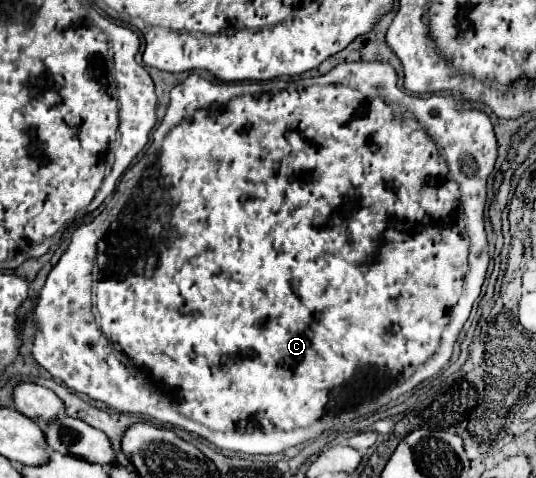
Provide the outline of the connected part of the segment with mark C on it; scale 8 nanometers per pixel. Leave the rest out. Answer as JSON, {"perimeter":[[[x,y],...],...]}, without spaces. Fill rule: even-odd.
{"perimeter":[[[351,62],[351,64],[339,64],[339,65],[338,65],[338,66],[337,66],[337,67],[335,67],[335,68],[334,68],[334,69],[333,69],[333,70],[331,70],[331,71],[330,71],[330,72],[329,72],[329,73],[327,73],[327,74],[325,74],[325,75],[322,75],[322,76],[318,76],[318,77],[311,77],[311,78],[309,78],[309,86],[305,86],[305,84],[301,84],[301,82],[291,82],[291,84],[287,84],[287,86],[285,86],[285,88],[267,88],[267,90],[259,90],[259,88],[261,88],[261,86],[259,86],[259,84],[257,84],[257,82],[205,82],[205,80],[203,80],[203,78],[197,78],[197,74],[193,74],[193,76],[189,76],[189,78],[187,78],[187,80],[185,80],[185,82],[181,82],[181,84],[177,84],[177,86],[175,86],[175,88],[173,88],[173,90],[171,90],[171,92],[169,92],[169,98],[171,98],[171,100],[169,100],[169,108],[167,108],[167,114],[165,114],[165,118],[163,118],[163,122],[161,122],[161,126],[157,126],[157,130],[155,130],[155,132],[153,132],[153,142],[151,142],[151,144],[161,144],[161,146],[159,146],[159,150],[157,150],[157,152],[155,152],[155,154],[149,154],[149,150],[147,150],[147,152],[145,152],[145,154],[143,154],[143,156],[141,156],[141,160],[139,160],[139,162],[137,162],[137,164],[135,164],[135,166],[133,166],[133,168],[129,168],[129,170],[127,170],[127,172],[125,172],[125,174],[123,174],[123,176],[121,176],[121,180],[119,180],[119,184],[117,184],[117,190],[115,190],[115,194],[113,194],[113,198],[111,198],[111,206],[109,206],[109,208],[107,208],[107,210],[105,210],[105,212],[103,212],[103,214],[109,214],[109,216],[107,216],[107,232],[105,232],[105,234],[103,234],[103,236],[101,236],[101,240],[99,240],[99,244],[103,244],[103,246],[99,246],[99,256],[97,256],[97,236],[95,236],[95,230],[97,230],[97,224],[95,224],[95,222],[91,222],[91,224],[85,224],[85,226],[81,226],[81,228],[77,228],[77,230],[75,230],[75,232],[73,232],[73,238],[71,238],[71,244],[69,244],[69,248],[67,248],[67,250],[65,250],[65,254],[63,254],[63,256],[61,256],[61,260],[59,260],[59,262],[57,262],[57,266],[55,266],[55,268],[53,268],[53,270],[51,270],[51,272],[49,272],[49,276],[47,276],[47,282],[45,282],[45,286],[43,286],[43,290],[41,290],[41,294],[39,294],[39,302],[37,302],[37,308],[35,308],[35,320],[37,320],[37,322],[39,322],[39,332],[37,332],[37,334],[35,334],[35,342],[33,342],[33,358],[35,358],[35,360],[37,360],[37,364],[39,364],[39,366],[43,366],[43,368],[45,368],[45,370],[47,370],[47,372],[49,372],[49,374],[53,374],[53,376],[55,376],[55,378],[59,378],[59,380],[61,380],[61,382],[65,382],[65,384],[67,384],[67,386],[69,386],[69,388],[71,388],[71,390],[75,390],[75,392],[83,392],[83,394],[87,394],[87,396],[89,396],[89,398],[93,398],[93,400],[99,400],[99,402],[105,402],[105,404],[107,404],[107,406],[109,406],[109,412],[111,412],[111,413],[113,413],[113,412],[115,412],[115,413],[118,413],[118,414],[120,414],[120,413],[121,413],[121,414],[133,414],[133,416],[139,416],[139,418],[143,418],[143,420],[139,420],[139,422],[140,422],[140,421],[148,421],[148,422],[153,422],[153,423],[154,423],[154,424],[157,424],[157,425],[161,425],[161,426],[163,426],[163,425],[165,425],[165,426],[167,426],[167,427],[170,427],[170,428],[173,428],[173,429],[181,429],[181,430],[185,430],[185,431],[187,431],[187,432],[189,432],[189,433],[190,433],[190,434],[192,434],[192,435],[195,435],[195,438],[197,438],[197,440],[199,440],[199,441],[200,441],[200,442],[203,442],[203,443],[204,443],[204,444],[205,444],[205,445],[206,445],[206,446],[208,446],[208,447],[209,447],[209,448],[213,448],[213,450],[215,450],[215,452],[219,452],[219,450],[220,450],[220,451],[221,451],[221,450],[235,450],[235,452],[245,452],[245,454],[279,454],[279,452],[283,452],[283,450],[287,450],[287,448],[291,448],[291,446],[297,446],[297,444],[301,444],[301,442],[305,442],[305,440],[313,440],[313,438],[315,438],[315,434],[317,434],[317,428],[315,428],[315,430],[309,430],[309,424],[313,424],[313,422],[315,422],[315,420],[319,420],[319,416],[323,416],[323,412],[325,412],[325,406],[327,406],[327,402],[329,402],[329,392],[331,392],[331,390],[333,390],[333,388],[337,388],[337,386],[339,386],[339,384],[343,384],[343,382],[345,382],[345,380],[349,380],[349,378],[351,378],[351,376],[353,376],[353,374],[355,374],[355,370],[357,370],[357,368],[359,368],[359,366],[363,366],[363,364],[377,364],[377,366],[385,366],[385,368],[387,368],[387,370],[395,370],[395,372],[401,372],[401,370],[403,370],[403,368],[409,368],[409,366],[411,366],[411,377],[410,377],[410,378],[409,378],[409,379],[407,379],[407,380],[406,380],[406,381],[405,381],[405,382],[403,382],[403,383],[402,383],[402,384],[401,384],[401,385],[399,385],[399,386],[398,386],[398,390],[392,390],[392,391],[393,391],[393,392],[395,392],[395,393],[396,393],[396,394],[397,394],[397,396],[400,396],[400,395],[402,395],[402,394],[404,394],[404,393],[405,393],[405,392],[408,392],[408,391],[410,391],[410,390],[411,390],[411,389],[413,389],[413,388],[414,388],[414,387],[416,387],[416,386],[417,386],[417,385],[419,385],[419,384],[420,384],[420,383],[422,383],[422,382],[423,382],[423,381],[425,381],[425,380],[426,380],[426,379],[429,379],[429,378],[431,378],[431,377],[432,377],[432,376],[433,376],[433,375],[435,375],[435,374],[436,374],[436,373],[437,373],[437,372],[439,372],[439,370],[441,370],[441,368],[443,368],[443,366],[445,366],[445,364],[447,364],[447,362],[449,362],[449,359],[450,359],[450,358],[451,358],[451,354],[453,354],[453,344],[455,344],[455,340],[457,340],[457,338],[459,338],[459,332],[461,332],[461,326],[464,326],[464,324],[465,324],[465,322],[466,322],[466,321],[467,321],[467,319],[468,319],[468,317],[469,317],[469,315],[470,315],[470,313],[471,313],[471,310],[472,310],[472,307],[473,307],[473,304],[474,304],[474,302],[475,302],[475,301],[476,301],[476,299],[477,299],[477,298],[478,298],[478,297],[479,297],[479,296],[480,296],[480,293],[481,293],[481,287],[482,287],[482,285],[483,285],[483,280],[485,280],[485,272],[487,272],[487,269],[488,269],[488,266],[489,266],[489,253],[488,253],[488,252],[489,252],[489,246],[488,246],[488,242],[487,242],[487,236],[486,236],[486,232],[485,232],[485,224],[483,224],[483,208],[485,208],[485,192],[487,192],[487,178],[489,178],[489,174],[491,174],[491,172],[493,172],[493,168],[495,168],[495,160],[497,160],[497,138],[495,138],[495,134],[493,134],[493,126],[491,126],[491,122],[489,122],[489,124],[487,124],[487,116],[485,116],[485,114],[483,114],[483,112],[479,112],[479,110],[467,110],[467,112],[459,112],[459,110],[457,110],[457,106],[455,106],[455,100],[453,100],[453,98],[451,98],[451,96],[439,96],[439,95],[436,95],[436,94],[433,94],[433,95],[430,95],[430,96],[428,96],[428,97],[425,97],[425,98],[421,98],[421,97],[420,97],[420,96],[418,96],[418,95],[414,95],[414,94],[408,94],[408,93],[407,93],[407,92],[406,92],[406,91],[405,91],[405,90],[402,90],[402,89],[400,89],[400,88],[397,88],[397,74],[395,74],[395,70],[393,70],[393,66],[391,66],[391,64],[381,64],[381,62]],[[193,108],[201,108],[201,110],[197,110],[197,112],[195,112],[195,114],[193,114],[193,116],[191,116],[191,118],[185,118],[185,112],[193,112]],[[429,136],[431,136],[431,138],[433,138],[433,140],[437,140],[437,146],[439,146],[439,148],[441,148],[441,152],[445,152],[445,158],[443,158],[443,156],[441,156],[441,152],[439,152],[439,148],[435,148],[435,142],[433,142],[433,140],[429,140]],[[95,256],[97,256],[97,258],[99,258],[99,260],[97,260],[97,266],[99,266],[99,272],[97,272],[97,274],[99,274],[99,278],[97,278],[97,292],[95,292],[95,296],[97,296],[97,312],[99,312],[99,328],[101,328],[101,332],[103,332],[103,334],[105,334],[105,336],[103,336],[103,334],[101,334],[101,332],[99,332],[99,328],[97,328],[97,324],[95,324],[95,318],[94,318],[94,315],[93,315],[93,314],[91,314],[91,268],[93,268],[93,264],[95,264]],[[153,382],[163,382],[163,384],[167,384],[167,386],[168,386],[168,387],[170,387],[170,388],[171,388],[171,389],[175,389],[175,398],[174,398],[174,397],[172,397],[172,396],[171,396],[171,394],[170,394],[170,395],[169,395],[169,396],[165,396],[165,394],[164,394],[164,393],[162,393],[162,392],[161,392],[161,393],[160,393],[160,392],[159,392],[159,387],[158,387],[158,385],[159,385],[159,384],[158,384],[158,383],[156,383],[156,384],[155,384],[155,385],[156,385],[156,386],[155,386],[155,388],[153,388]],[[319,382],[321,382],[321,384],[323,384],[323,382],[325,382],[325,390],[321,390],[321,388],[319,388],[319,386],[317,386],[317,384],[319,384]],[[239,422],[247,422],[247,424],[255,424],[255,426],[257,426],[257,427],[261,427],[261,428],[262,428],[262,430],[259,430],[259,428],[255,428],[255,430],[245,430],[245,432],[237,432],[237,430],[233,430],[233,432],[225,432],[225,430],[231,430],[231,428],[235,428],[235,426],[237,426],[237,424],[239,424]]]}

